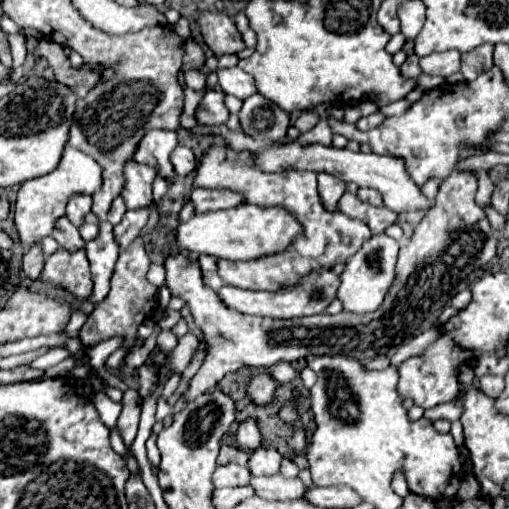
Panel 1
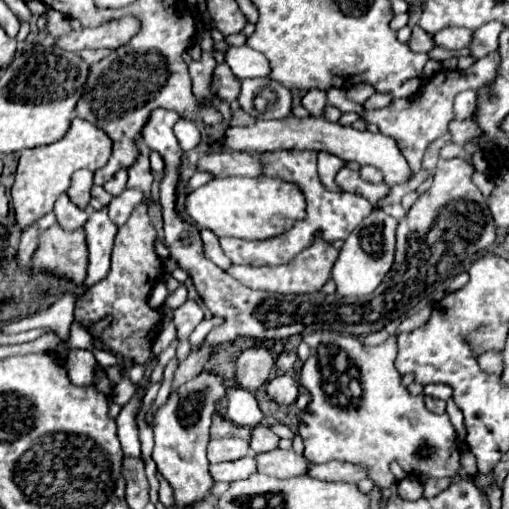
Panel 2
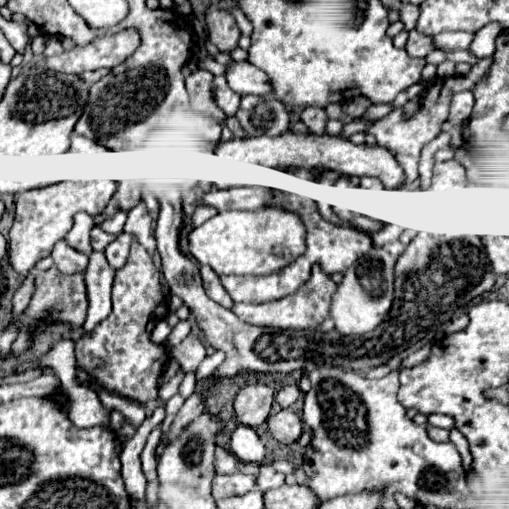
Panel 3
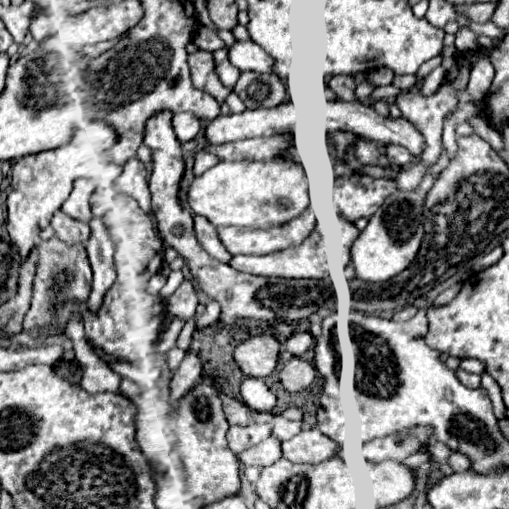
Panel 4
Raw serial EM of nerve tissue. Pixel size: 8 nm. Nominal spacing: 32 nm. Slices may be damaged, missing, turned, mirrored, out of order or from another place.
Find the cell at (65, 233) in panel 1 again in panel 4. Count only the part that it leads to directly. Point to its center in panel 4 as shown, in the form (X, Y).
(69, 231)

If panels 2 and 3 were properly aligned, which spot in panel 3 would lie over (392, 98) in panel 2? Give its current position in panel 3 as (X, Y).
(389, 106)

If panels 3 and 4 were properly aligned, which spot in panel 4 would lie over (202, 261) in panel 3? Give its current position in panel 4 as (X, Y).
(197, 213)

